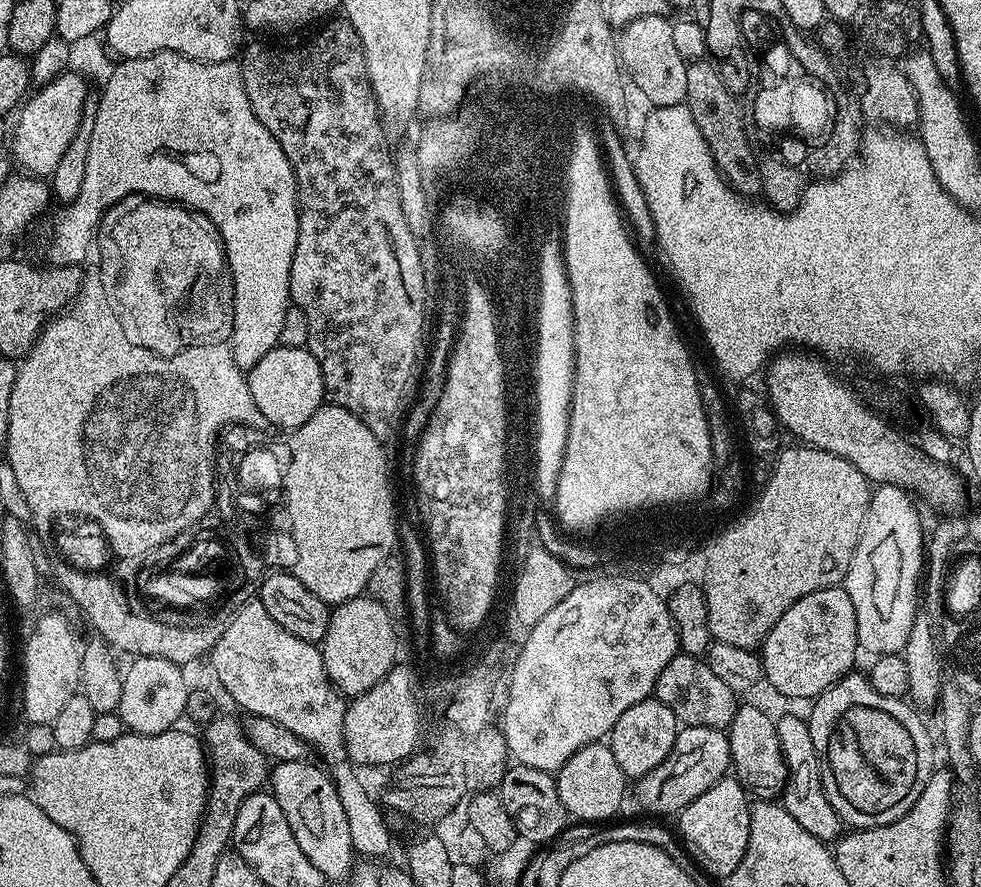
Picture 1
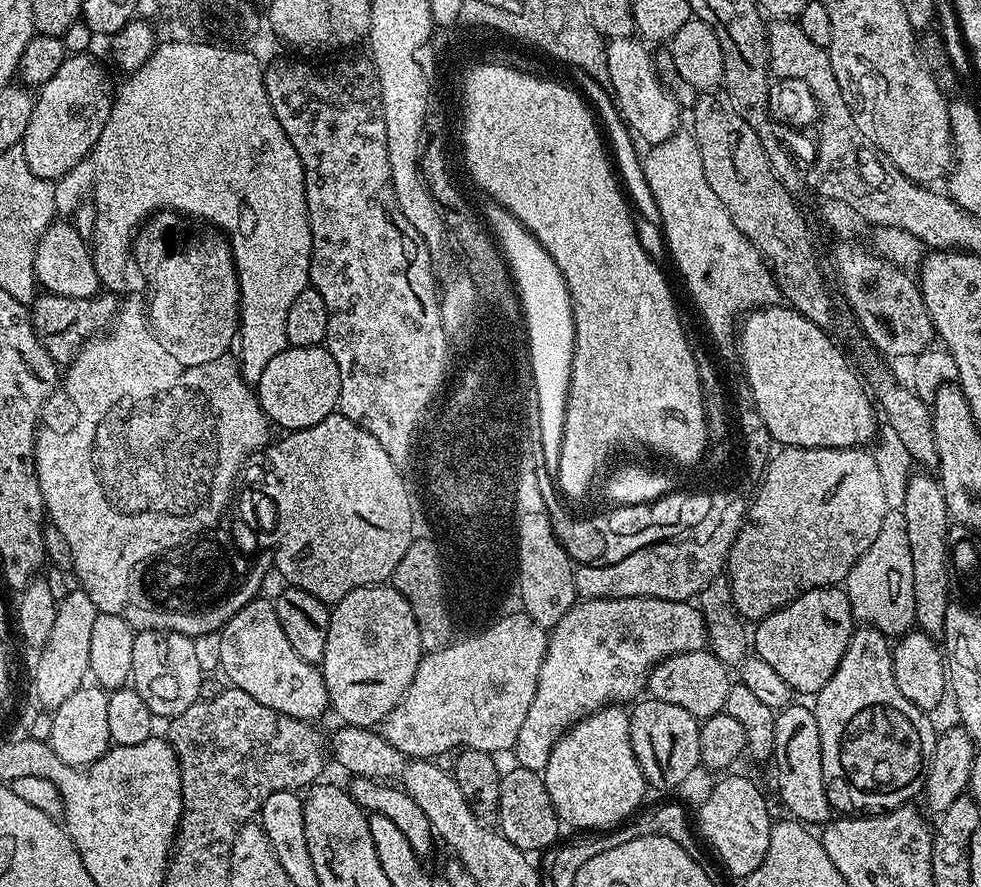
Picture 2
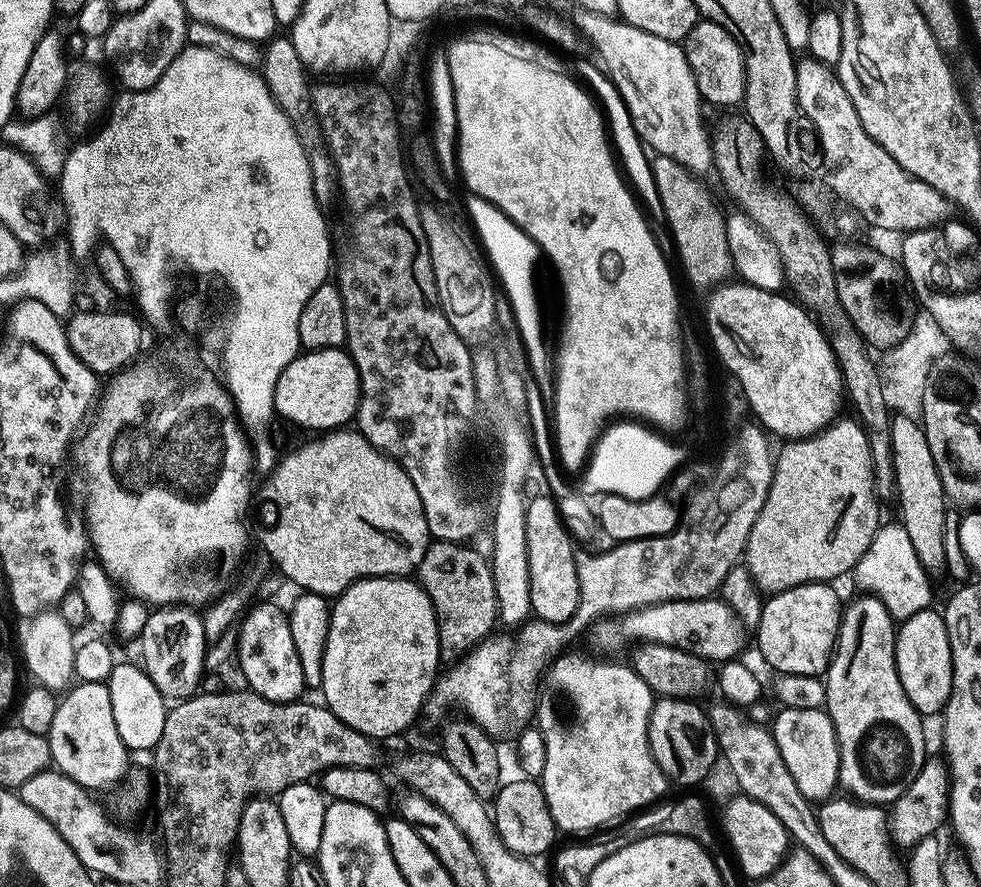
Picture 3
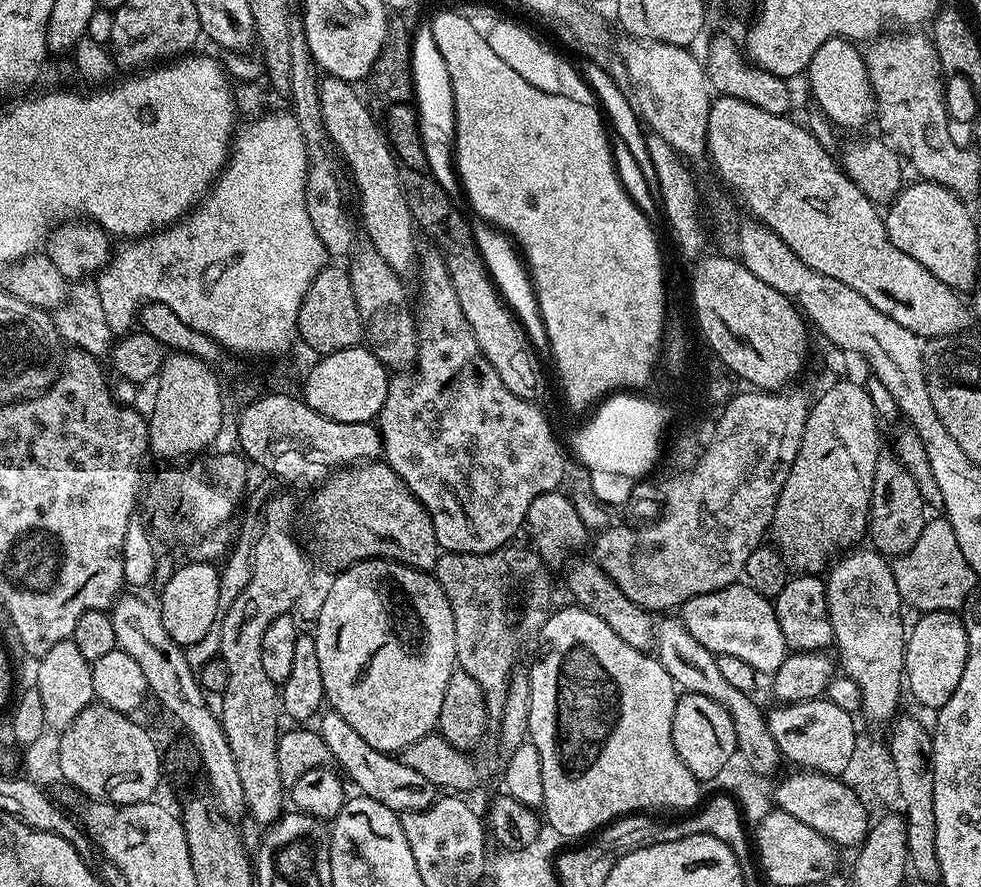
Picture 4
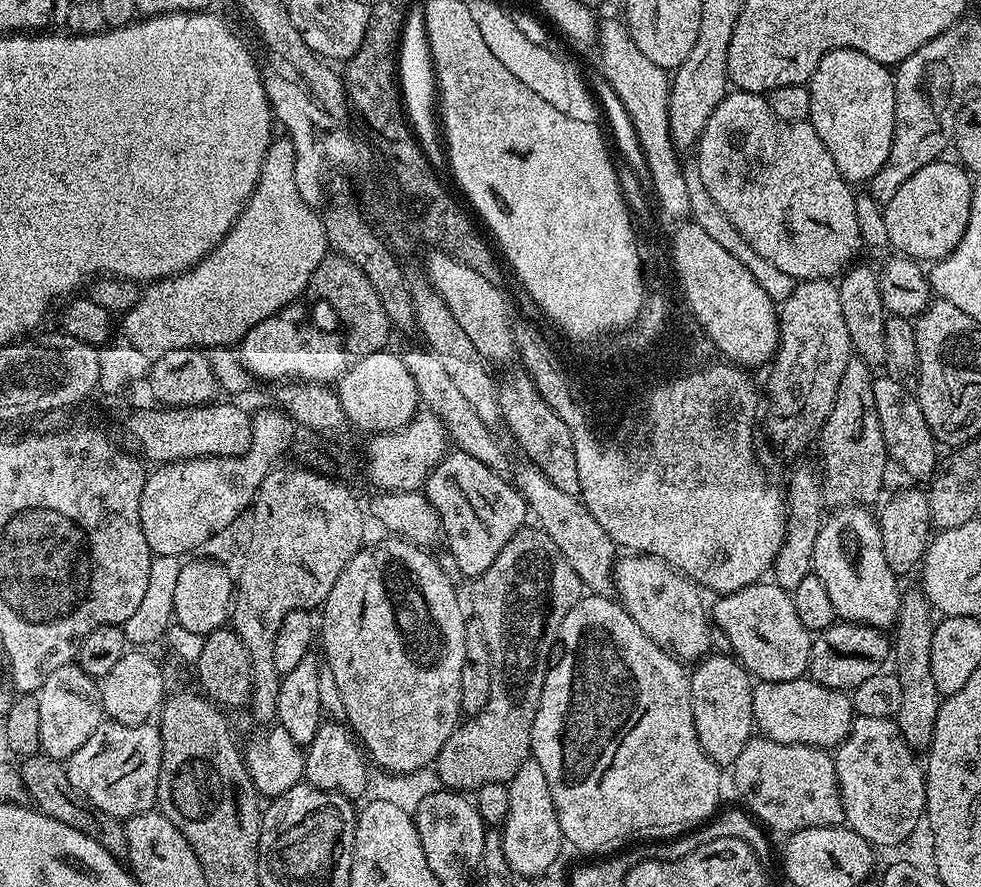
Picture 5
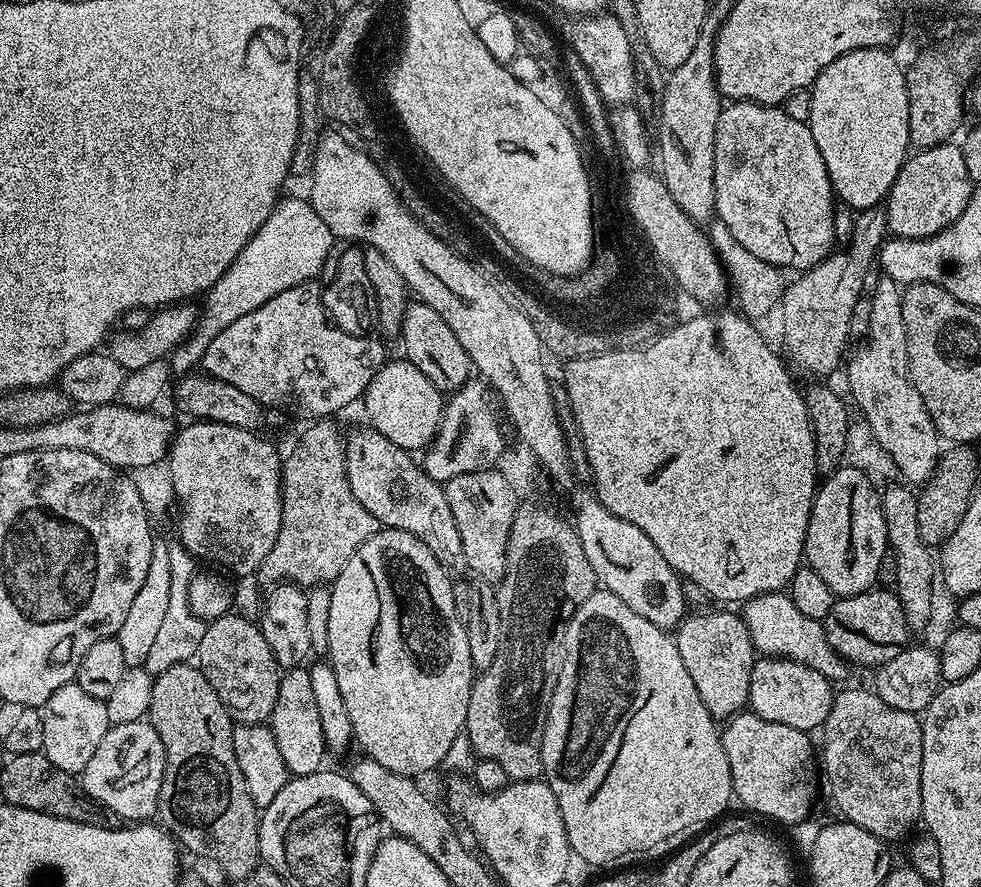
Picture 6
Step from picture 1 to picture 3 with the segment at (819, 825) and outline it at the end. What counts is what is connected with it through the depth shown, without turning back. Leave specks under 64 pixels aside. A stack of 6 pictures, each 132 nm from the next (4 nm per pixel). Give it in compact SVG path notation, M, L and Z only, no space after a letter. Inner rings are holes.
M781 707L775 713L770 731L778 746L778 754L782 754L782 762L786 762L786 770L790 770L798 790L813 802L829 799L840 782L840 746L834 722L827 711L824 708L798 710Z

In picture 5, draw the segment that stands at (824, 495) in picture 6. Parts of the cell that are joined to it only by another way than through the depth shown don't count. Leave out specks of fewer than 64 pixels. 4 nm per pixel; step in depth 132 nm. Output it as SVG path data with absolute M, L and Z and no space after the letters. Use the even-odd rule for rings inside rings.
M844 502L823 517L818 538L814 538L814 554L812 555L812 572L826 586L826 594L830 594L830 602L834 602L834 610L841 621L866 624L879 630L888 630L896 623L896 615L900 612L902 588L896 585L897 573L887 565L882 552L882 537L879 534L879 522L871 512L868 513L863 503Z

